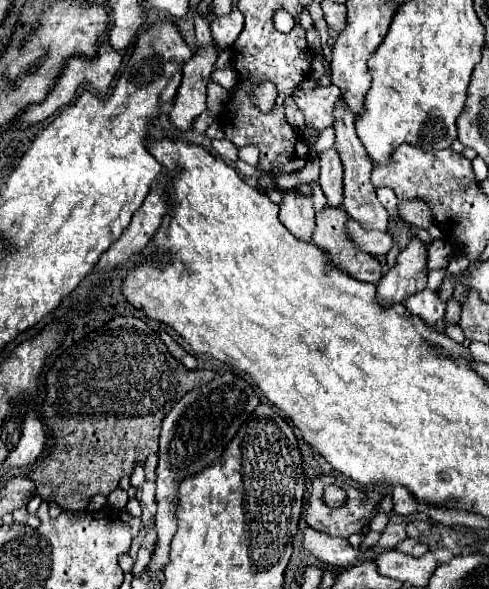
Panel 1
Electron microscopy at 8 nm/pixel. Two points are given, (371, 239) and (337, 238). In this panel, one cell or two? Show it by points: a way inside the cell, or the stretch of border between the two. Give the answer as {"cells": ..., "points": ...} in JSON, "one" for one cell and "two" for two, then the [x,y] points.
{"cells":"two","points":[[350,219],[347,224],[348,235],[355,241],[357,248],[377,257]]}

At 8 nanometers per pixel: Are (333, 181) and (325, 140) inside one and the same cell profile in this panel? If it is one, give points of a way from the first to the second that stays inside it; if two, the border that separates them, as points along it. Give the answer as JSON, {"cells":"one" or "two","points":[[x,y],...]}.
{"cells":"two","points":[[318,154],[323,152],[323,150],[329,150],[329,148],[334,147]]}

